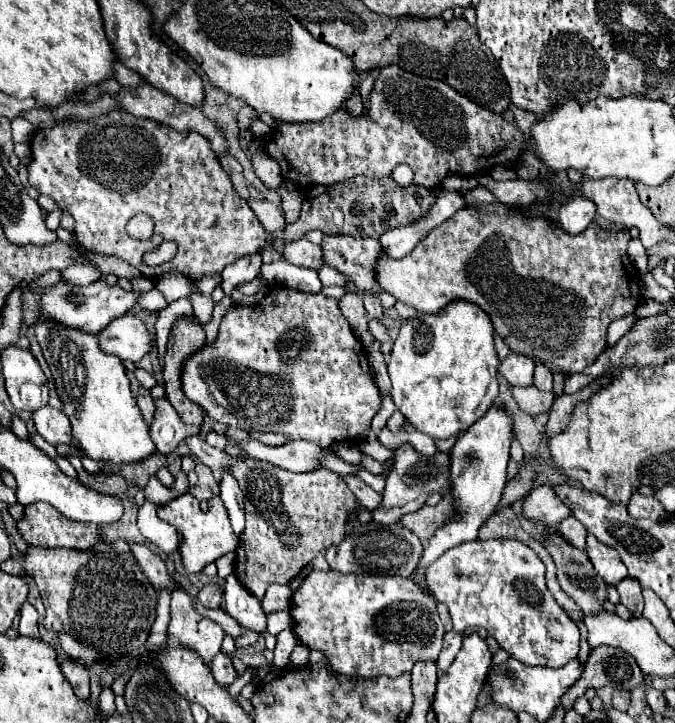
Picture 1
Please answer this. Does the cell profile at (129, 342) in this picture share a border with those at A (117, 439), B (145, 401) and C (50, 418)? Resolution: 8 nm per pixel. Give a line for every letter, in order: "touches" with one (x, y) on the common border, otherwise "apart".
A: touches (105, 352)
B: apart
C: apart

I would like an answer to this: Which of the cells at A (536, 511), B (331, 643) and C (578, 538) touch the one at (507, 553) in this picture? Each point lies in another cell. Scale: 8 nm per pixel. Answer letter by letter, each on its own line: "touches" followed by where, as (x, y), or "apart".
A: apart
B: touches (432, 595)
C: apart

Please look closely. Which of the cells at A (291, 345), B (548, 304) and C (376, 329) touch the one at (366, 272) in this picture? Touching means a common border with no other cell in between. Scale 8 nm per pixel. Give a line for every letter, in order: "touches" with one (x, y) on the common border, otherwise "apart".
A: apart
B: touches (374, 272)
C: apart

